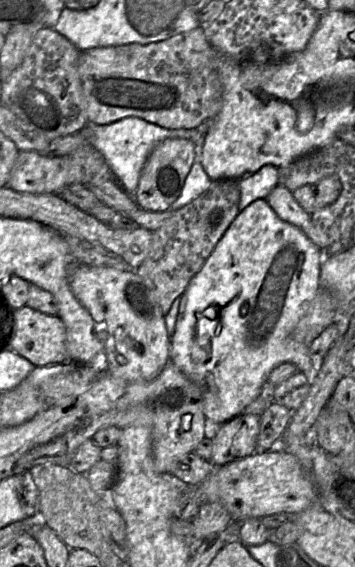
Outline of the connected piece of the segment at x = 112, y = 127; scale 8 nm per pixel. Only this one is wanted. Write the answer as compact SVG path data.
M128 117L107 125L87 124L75 134L84 136L88 143L102 154L117 183L126 193L133 195L141 170L157 144L171 138L191 140L196 146L197 159L200 161L202 145L209 127L210 121L192 129L166 129L140 118Z

